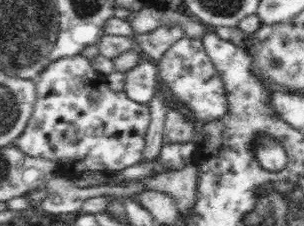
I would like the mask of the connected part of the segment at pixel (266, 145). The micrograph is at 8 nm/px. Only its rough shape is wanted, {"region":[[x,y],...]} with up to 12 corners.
{"region":[[266,131],[251,140],[261,167],[280,170],[288,162],[284,143]]}

